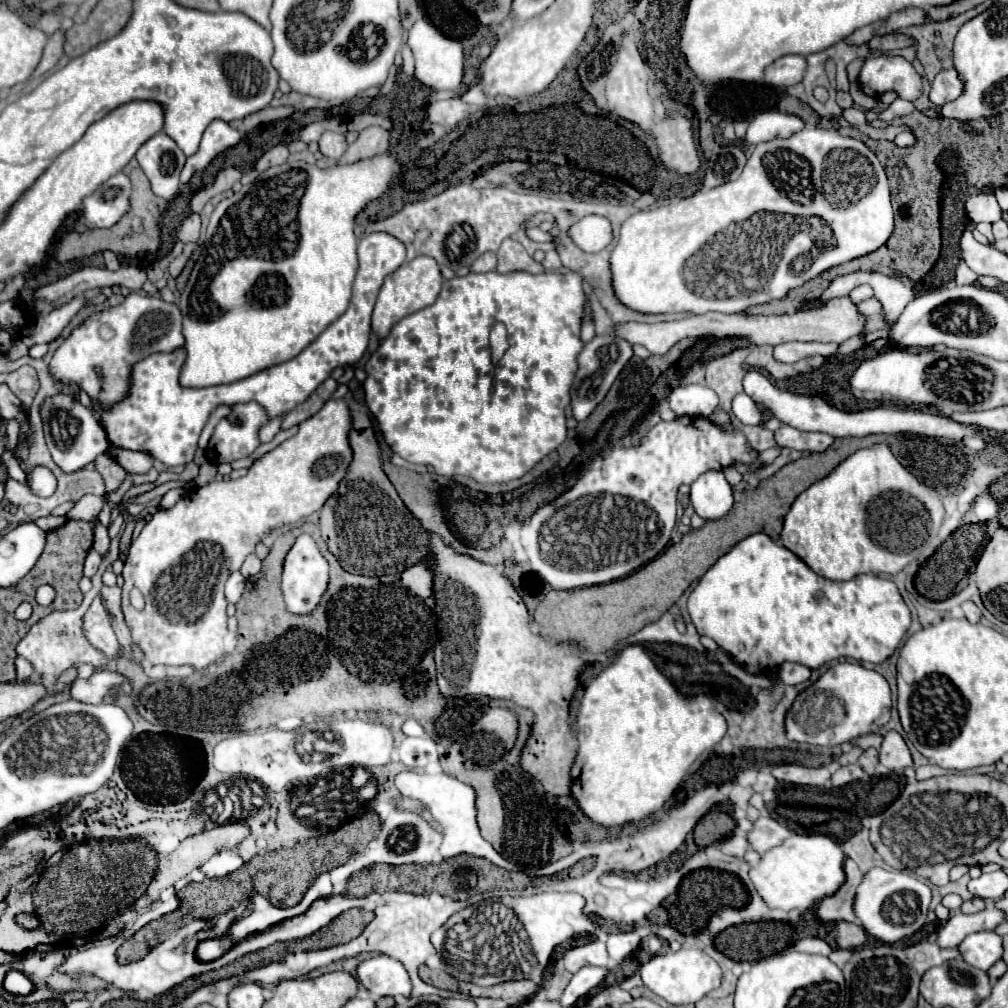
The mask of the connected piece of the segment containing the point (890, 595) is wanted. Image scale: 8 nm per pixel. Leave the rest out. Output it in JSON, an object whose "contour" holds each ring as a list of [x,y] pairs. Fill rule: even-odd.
{"contour":[[[764,533],[742,539],[706,571],[688,597],[688,611],[698,633],[712,637],[750,673],[776,673],[782,661],[798,661],[810,669],[838,657],[882,663],[896,651],[910,627],[910,609],[890,579],[876,575],[858,575],[852,581],[824,579]]]}

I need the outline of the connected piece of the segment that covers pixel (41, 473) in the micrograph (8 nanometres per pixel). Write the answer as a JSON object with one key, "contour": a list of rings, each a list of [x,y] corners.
{"contour":[[[36,467],[30,489],[32,489],[32,493],[36,493],[40,497],[50,497],[56,491],[56,477],[52,475],[52,471],[48,471],[44,467]]]}

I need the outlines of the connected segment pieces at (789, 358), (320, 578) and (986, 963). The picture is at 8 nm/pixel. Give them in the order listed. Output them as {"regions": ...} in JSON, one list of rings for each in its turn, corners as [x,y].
{"regions":[[[[782,343],[774,347],[774,359],[782,363],[796,363],[814,355],[834,355],[838,345],[832,343]]],[[[302,533],[296,539],[296,543],[292,545],[292,549],[288,551],[286,559],[284,559],[280,589],[282,589],[282,597],[284,597],[284,603],[286,603],[286,611],[292,613],[292,615],[312,613],[318,607],[318,603],[320,603],[320,599],[322,599],[322,595],[328,587],[328,581],[330,581],[328,571],[330,571],[328,561],[320,553],[320,549],[318,549],[316,541],[312,539],[312,535]]],[[[994,931],[972,933],[960,943],[960,953],[972,967],[988,971],[996,961],[1002,959],[1002,937]]]]}

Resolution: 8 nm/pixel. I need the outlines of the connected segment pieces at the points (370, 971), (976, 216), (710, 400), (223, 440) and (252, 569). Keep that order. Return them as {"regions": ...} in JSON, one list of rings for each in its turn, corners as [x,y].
{"regions":[[[[376,955],[360,963],[358,981],[378,999],[378,997],[410,997],[412,981],[404,965],[388,955]]],[[[994,193],[972,195],[966,201],[966,213],[974,223],[978,223],[978,221],[998,221],[1002,218],[1002,210],[996,197],[994,197]]],[[[706,385],[676,387],[668,397],[670,409],[682,417],[710,417],[718,407],[718,395]]],[[[256,401],[232,405],[230,409],[230,415],[216,425],[208,443],[208,461],[216,465],[252,455],[260,445],[258,429],[270,421],[266,409]]],[[[252,553],[252,555],[244,561],[244,565],[242,565],[240,573],[242,573],[244,577],[250,577],[250,575],[256,575],[256,573],[260,571],[260,567],[262,567],[262,561]]]]}

